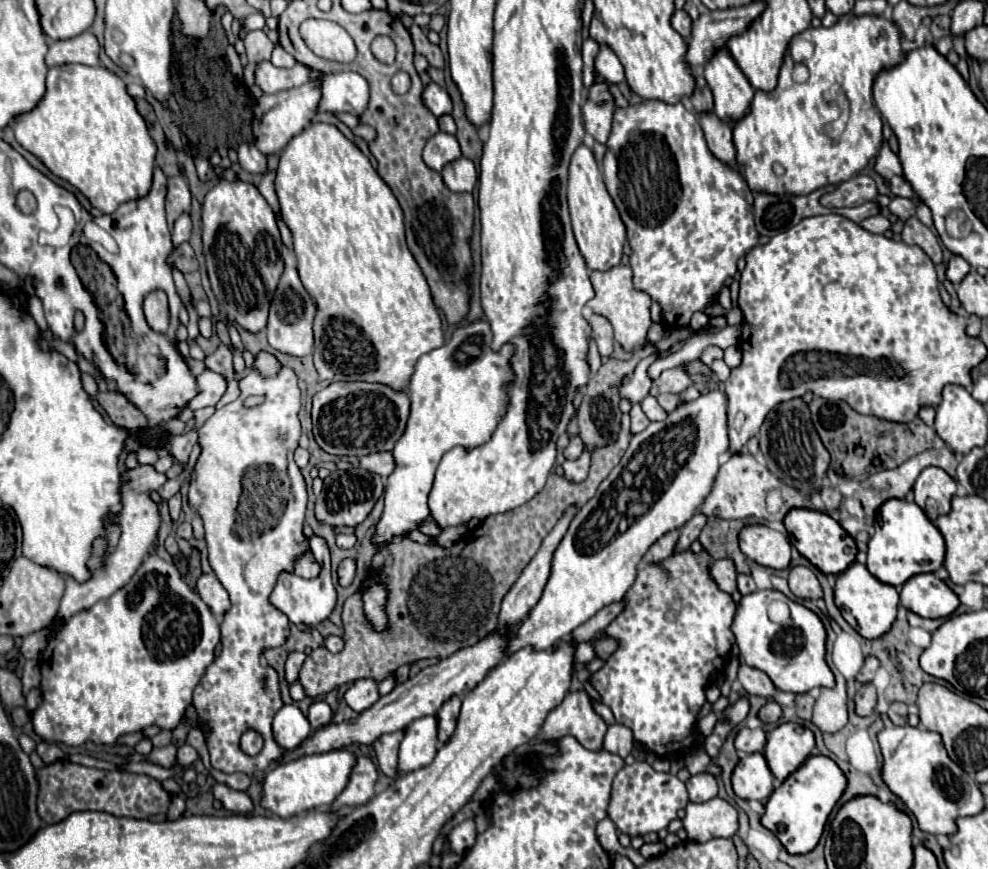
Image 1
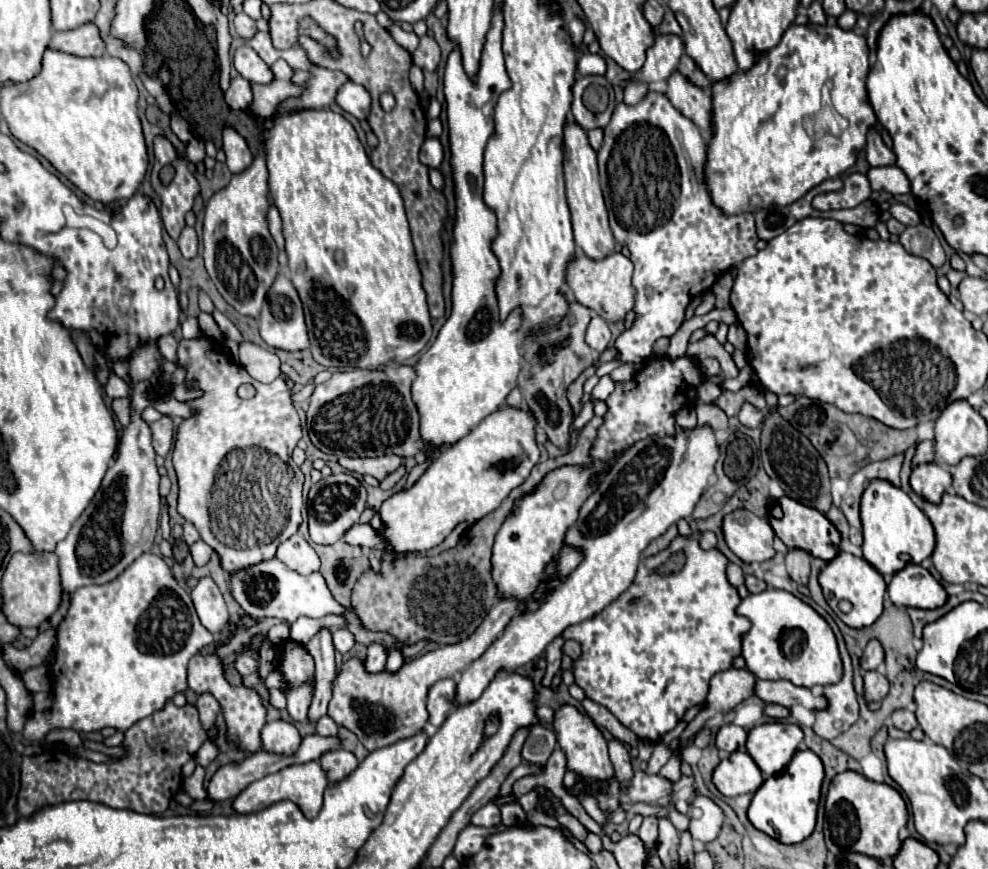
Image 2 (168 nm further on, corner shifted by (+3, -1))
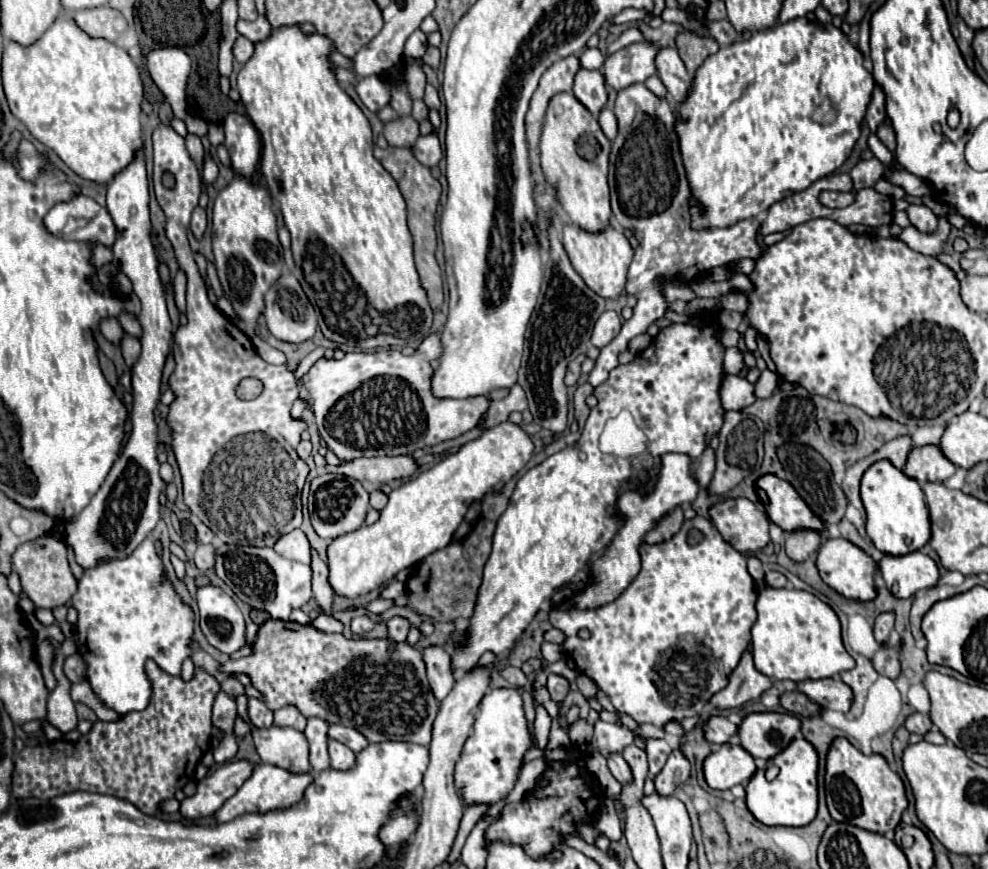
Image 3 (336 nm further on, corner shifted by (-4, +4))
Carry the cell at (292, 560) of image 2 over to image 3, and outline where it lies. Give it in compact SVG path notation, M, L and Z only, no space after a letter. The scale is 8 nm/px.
M295 529L287 535L283 535L275 547L273 547L279 555L293 559L293 561L301 561L301 563L311 563L311 543L307 539L307 535L301 529Z

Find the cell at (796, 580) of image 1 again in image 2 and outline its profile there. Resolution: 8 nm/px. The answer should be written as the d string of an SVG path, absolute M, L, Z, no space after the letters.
M794 548L786 554L786 570L788 570L788 576L796 584L806 586L808 576L810 576L810 560L812 560L812 556L800 548Z

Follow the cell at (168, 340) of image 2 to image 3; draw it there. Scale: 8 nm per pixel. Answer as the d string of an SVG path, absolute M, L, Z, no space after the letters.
M143 151L137 153L137 159L121 173L115 175L115 179L107 185L107 209L113 217L113 223L117 225L117 229L121 229L123 233L117 237L115 245L113 245L113 255L119 263L119 271L125 273L129 277L129 281L133 283L133 293L141 299L141 313L139 313L139 323L143 329L141 335L141 357L137 359L137 363L131 367L131 387L133 387L133 411L131 411L131 435L121 451L121 455L117 457L117 461L113 463L105 483L99 487L97 495L91 499L91 503L85 507L85 511L81 511L81 515L77 515L77 519L71 519L65 529L63 529L63 541L73 549L75 553L75 561L83 567L83 569L93 569L99 563L111 561L111 559L125 559L129 557L137 545L141 541L145 541L149 537L149 533L155 529L155 525L159 523L159 495L165 487L165 481L159 475L159 461L157 461L157 423L155 423L155 409L157 403L161 399L161 371L163 371L163 363L165 357L171 351L171 339L173 339L173 325L171 319L167 315L167 307L165 307L165 295L163 295L163 285L159 281L159 273L157 273L157 257L155 257L155 249L151 243L151 223L149 223L149 193L147 193L147 175L145 175L145 161L143 161Z

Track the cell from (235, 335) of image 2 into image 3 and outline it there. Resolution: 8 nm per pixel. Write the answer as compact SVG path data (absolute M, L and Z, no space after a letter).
M207 261L208 282L215 292L215 295L220 298L223 295L223 290L219 282L215 266L212 262Z

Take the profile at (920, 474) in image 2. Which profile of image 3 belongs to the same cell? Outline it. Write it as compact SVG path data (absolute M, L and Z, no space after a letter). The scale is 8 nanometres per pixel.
M925 445L925 447L913 447L909 453L905 475L917 481L947 481L955 473L955 465L945 459L939 447Z

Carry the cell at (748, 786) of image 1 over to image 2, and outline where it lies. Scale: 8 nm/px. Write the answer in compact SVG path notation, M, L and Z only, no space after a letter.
M736 750L728 758L720 760L720 764L714 768L712 782L720 790L720 794L738 796L754 794L764 778L754 760L750 760L750 754L744 750Z

